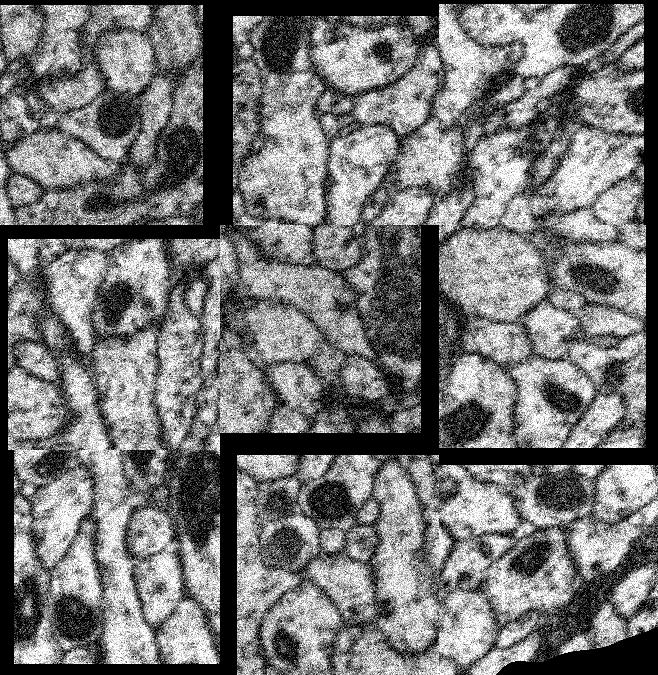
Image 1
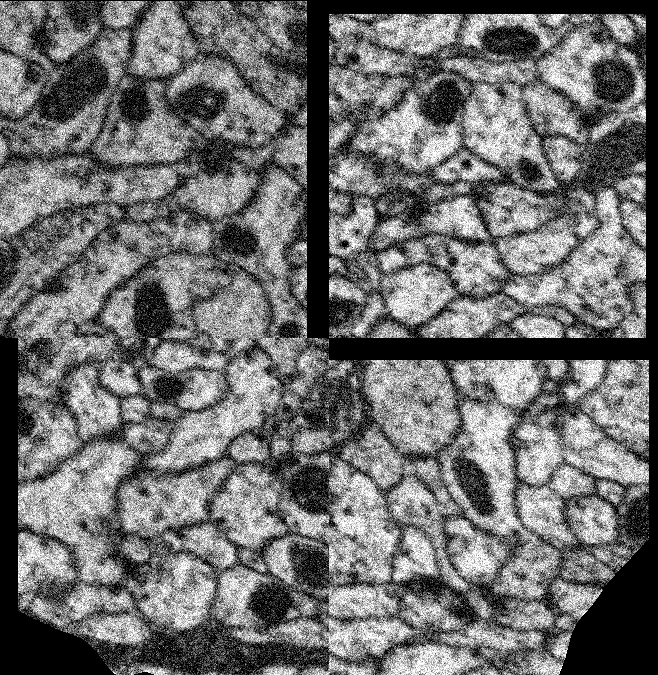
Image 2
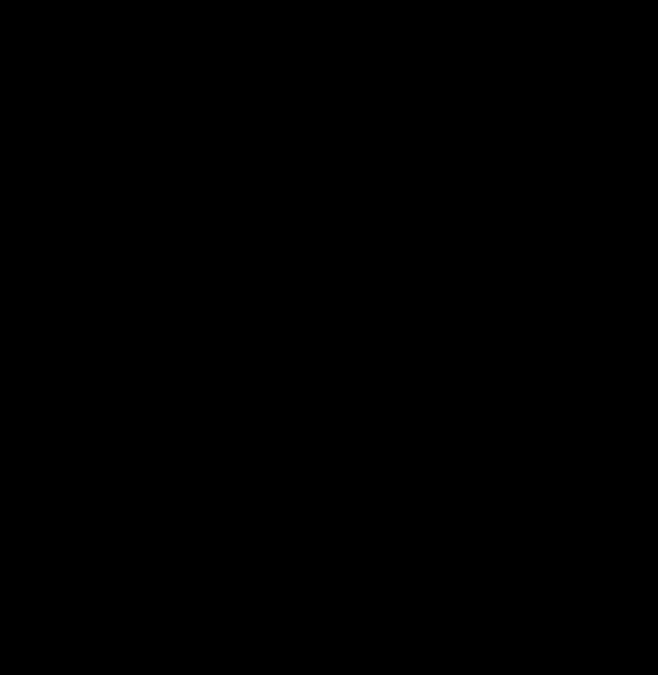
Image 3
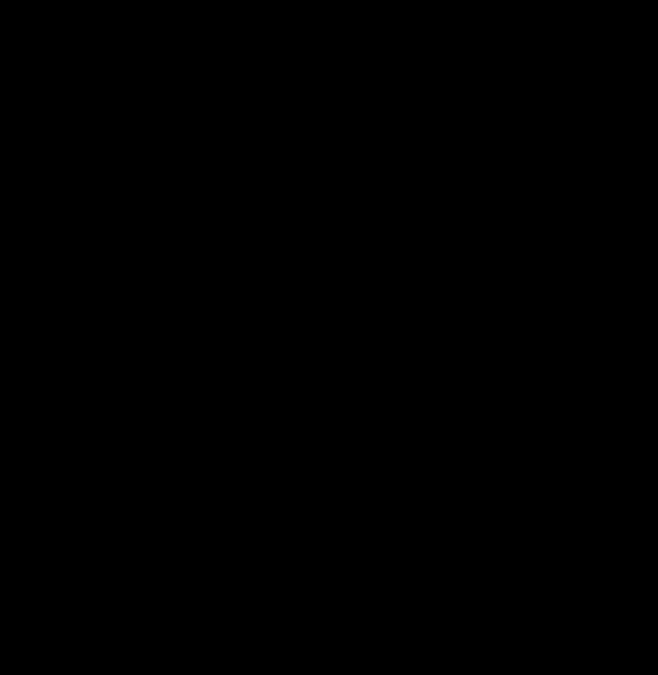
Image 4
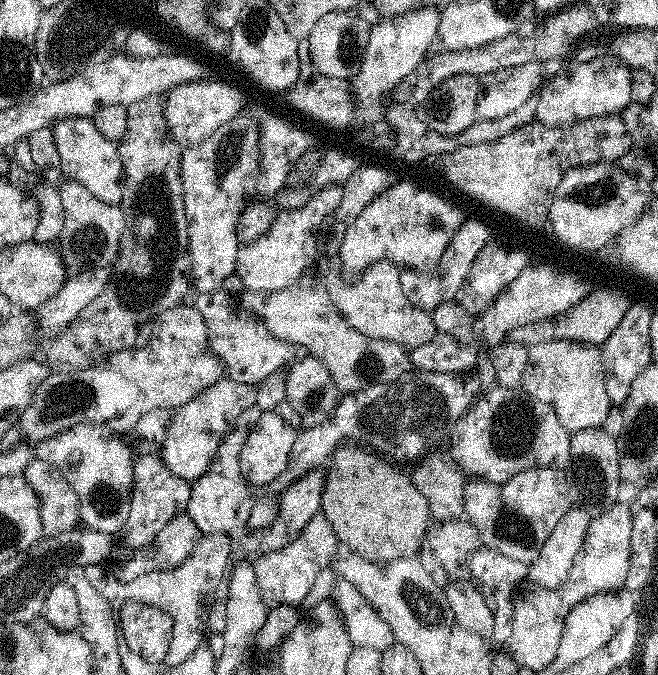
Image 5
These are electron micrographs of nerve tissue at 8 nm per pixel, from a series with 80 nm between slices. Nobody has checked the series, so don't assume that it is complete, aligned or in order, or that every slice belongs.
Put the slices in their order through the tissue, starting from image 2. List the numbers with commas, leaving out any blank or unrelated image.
2, 5, 1

